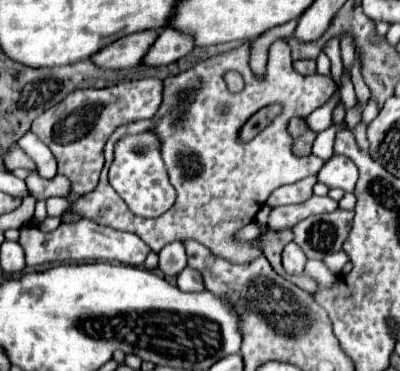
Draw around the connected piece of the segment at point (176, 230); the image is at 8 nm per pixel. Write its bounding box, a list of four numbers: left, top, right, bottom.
[73,40,335,262]

